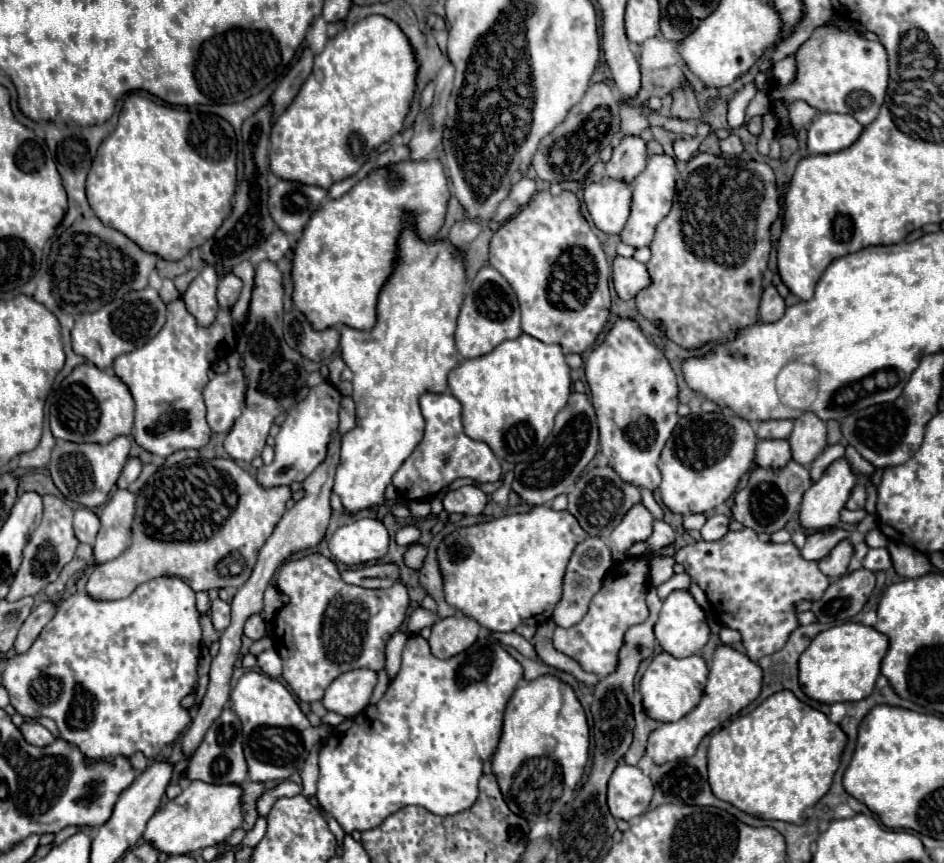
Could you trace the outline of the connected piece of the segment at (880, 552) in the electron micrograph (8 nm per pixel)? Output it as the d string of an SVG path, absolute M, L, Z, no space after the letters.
M878 547L878 549L868 549L862 565L870 571L886 571L892 567L892 559L890 559L888 549Z

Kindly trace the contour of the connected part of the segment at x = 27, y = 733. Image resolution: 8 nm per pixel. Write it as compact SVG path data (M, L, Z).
M22 723L20 733L24 735L24 739L30 745L36 745L36 747L44 747L44 745L50 745L54 741L54 735L46 727L36 725L36 723Z

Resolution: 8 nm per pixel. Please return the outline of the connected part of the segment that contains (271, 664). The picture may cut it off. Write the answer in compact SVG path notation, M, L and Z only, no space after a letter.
M274 649L258 655L258 667L270 677L280 677L282 675L282 661L280 661L280 655Z

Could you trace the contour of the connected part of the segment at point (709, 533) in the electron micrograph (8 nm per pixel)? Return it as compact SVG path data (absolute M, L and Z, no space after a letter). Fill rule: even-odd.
M720 513L710 515L706 525L700 531L702 539L704 541L718 541L720 537L724 537L728 533L728 523L730 523L730 517L726 517L726 515L720 515Z

